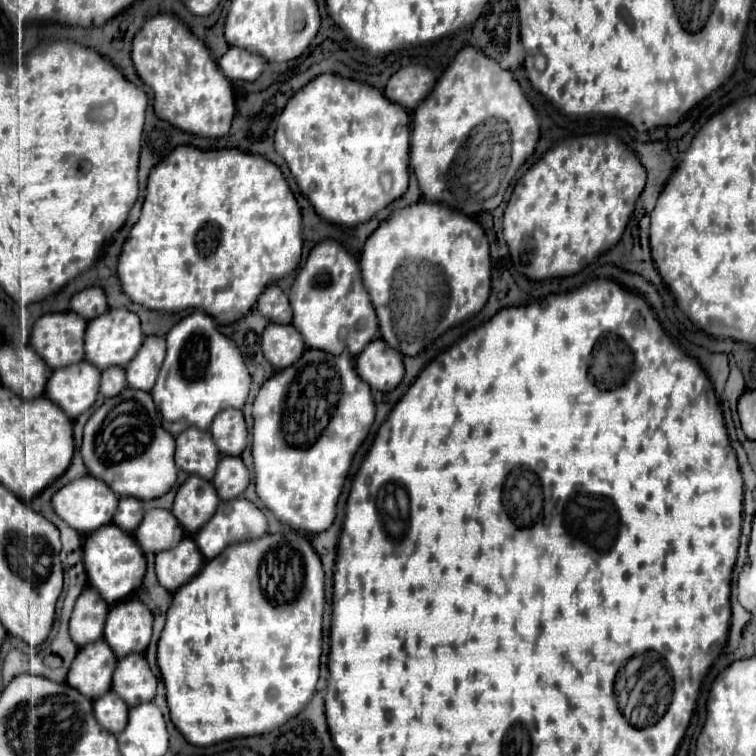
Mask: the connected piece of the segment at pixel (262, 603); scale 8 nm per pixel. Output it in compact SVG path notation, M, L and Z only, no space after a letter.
M298 531L288 533L266 533L260 539L246 539L228 545L218 557L208 559L200 573L192 577L188 583L184 583L180 589L174 591L174 601L168 609L166 625L162 631L162 637L158 641L158 667L166 685L166 699L170 709L170 719L176 725L176 729L198 747L206 747L224 739L234 737L248 737L248 735L260 735L278 729L288 719L292 719L296 713L302 711L302 707L312 699L318 671L320 671L320 653L322 653L322 613L324 613L324 569L318 553L312 549L308 537L304 537Z

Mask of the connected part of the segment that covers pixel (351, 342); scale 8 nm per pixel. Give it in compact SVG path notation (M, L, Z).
M324 239L312 247L288 295L294 309L292 325L300 329L306 347L328 349L328 353L348 349L352 355L358 355L378 335L378 319L362 283L358 261L334 239Z

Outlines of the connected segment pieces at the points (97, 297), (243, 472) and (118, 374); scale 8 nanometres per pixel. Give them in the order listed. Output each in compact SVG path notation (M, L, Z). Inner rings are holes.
M92 285L92 287L86 287L78 293L74 293L74 297L70 301L70 309L74 313L80 313L80 317L84 317L84 319L98 317L100 313L108 311L104 289L98 285Z
M226 455L220 459L212 483L222 499L232 499L244 493L244 489L250 483L250 473L240 457Z
M108 367L102 371L102 383L100 383L100 393L104 397L114 397L116 393L120 393L120 389L124 389L128 383L126 383L126 377L124 377L124 369L122 367Z

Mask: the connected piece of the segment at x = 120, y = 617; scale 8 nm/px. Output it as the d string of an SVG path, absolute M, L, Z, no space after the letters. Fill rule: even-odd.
M126 599L110 607L108 621L104 627L104 641L112 645L116 657L124 657L128 653L144 653L150 639L152 639L152 613L140 599Z

